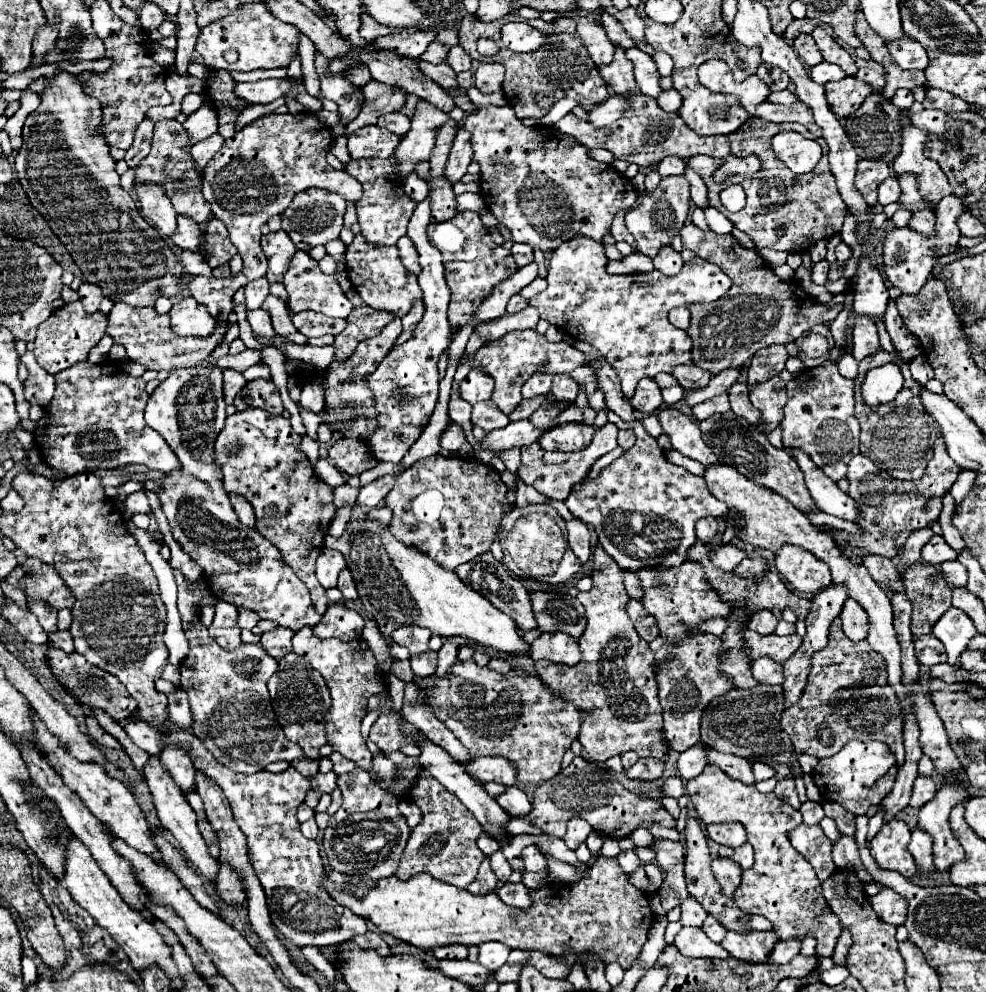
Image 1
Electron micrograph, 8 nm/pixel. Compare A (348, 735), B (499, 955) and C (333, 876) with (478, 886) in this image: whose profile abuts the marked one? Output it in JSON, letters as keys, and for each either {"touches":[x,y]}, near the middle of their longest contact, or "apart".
{"A":"apart","B":"apart","C":{"touches":[479,894]}}

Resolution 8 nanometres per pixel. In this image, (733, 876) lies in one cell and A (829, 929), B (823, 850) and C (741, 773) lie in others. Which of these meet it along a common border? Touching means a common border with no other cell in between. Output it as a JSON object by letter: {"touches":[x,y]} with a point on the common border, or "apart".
{"A":{"touches":[738,884]},"B":"apart","C":"apart"}

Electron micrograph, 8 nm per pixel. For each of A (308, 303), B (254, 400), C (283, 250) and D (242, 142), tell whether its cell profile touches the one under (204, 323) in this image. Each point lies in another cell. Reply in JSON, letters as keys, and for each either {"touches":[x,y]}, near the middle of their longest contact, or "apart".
{"A":"apart","B":"apart","C":"apart","D":{"touches":[203,304]}}

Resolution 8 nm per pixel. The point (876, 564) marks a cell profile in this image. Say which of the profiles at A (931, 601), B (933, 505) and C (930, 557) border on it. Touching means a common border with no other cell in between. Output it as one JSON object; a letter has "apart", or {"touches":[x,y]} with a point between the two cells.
{"A":{"touches":[903,583]},"B":{"touches":[875,554]},"C":"apart"}

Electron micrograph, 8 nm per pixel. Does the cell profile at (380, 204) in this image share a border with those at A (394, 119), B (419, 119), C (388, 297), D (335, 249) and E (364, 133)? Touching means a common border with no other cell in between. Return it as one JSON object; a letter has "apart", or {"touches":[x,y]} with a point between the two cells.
{"A":"apart","B":{"touches":[397,166]},"C":{"touches":[375,243]},"D":"apart","E":{"touches":[373,157]}}

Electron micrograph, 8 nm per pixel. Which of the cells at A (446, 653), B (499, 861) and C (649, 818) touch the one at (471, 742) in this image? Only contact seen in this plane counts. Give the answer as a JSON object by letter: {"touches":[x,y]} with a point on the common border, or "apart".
{"A":{"touches":[448,670]},"B":"apart","C":{"touches":[550,778]}}

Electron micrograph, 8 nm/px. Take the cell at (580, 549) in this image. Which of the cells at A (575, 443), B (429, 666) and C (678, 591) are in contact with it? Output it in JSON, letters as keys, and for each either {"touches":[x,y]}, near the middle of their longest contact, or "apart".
{"A":"apart","B":"apart","C":"apart"}

